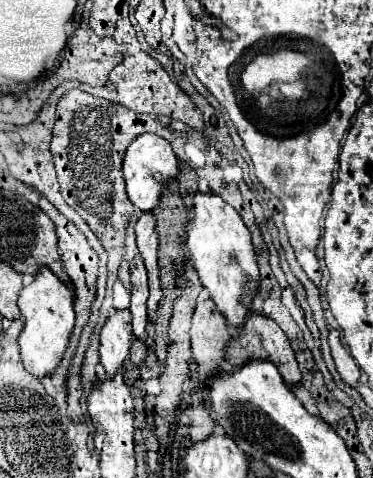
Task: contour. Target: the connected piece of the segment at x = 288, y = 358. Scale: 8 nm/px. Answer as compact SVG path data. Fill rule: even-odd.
M252 311L252 315L248 315L244 327L238 331L238 337L230 339L226 361L228 361L228 365L232 365L236 369L236 367L242 367L244 363L256 361L256 359L264 359L264 361L274 363L278 367L284 383L288 383L288 385L298 385L300 383L302 373L298 369L298 361L296 361L296 355L294 355L294 351L288 343L288 337L284 335L284 331L276 323L272 323L272 319L262 317L256 311Z

